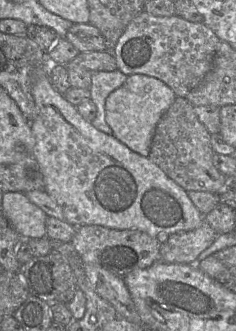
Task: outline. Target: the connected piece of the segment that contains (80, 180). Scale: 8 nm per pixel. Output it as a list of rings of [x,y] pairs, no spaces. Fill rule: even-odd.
[[[48,70],[46,76],[39,76],[37,80],[34,82],[31,93],[34,99],[34,102],[37,107],[37,115],[30,122],[30,128],[32,130],[32,134],[35,138],[35,146],[32,150],[32,155],[37,160],[41,172],[44,178],[44,190],[46,193],[54,199],[58,205],[61,206],[63,210],[64,220],[75,226],[83,226],[83,225],[100,225],[111,229],[116,230],[138,230],[152,237],[156,237],[161,243],[165,241],[169,235],[192,231],[198,227],[200,227],[203,222],[205,222],[204,215],[200,213],[200,211],[196,208],[193,202],[190,200],[188,196],[188,192],[185,191],[181,186],[179,186],[176,182],[170,179],[164,172],[156,165],[153,161],[151,161],[148,156],[144,157],[132,150],[130,150],[125,144],[117,140],[113,135],[108,135],[98,129],[96,129],[90,122],[85,120],[78,112],[76,106],[72,105],[68,102],[64,95],[57,92],[53,86],[51,85],[48,77]]]

